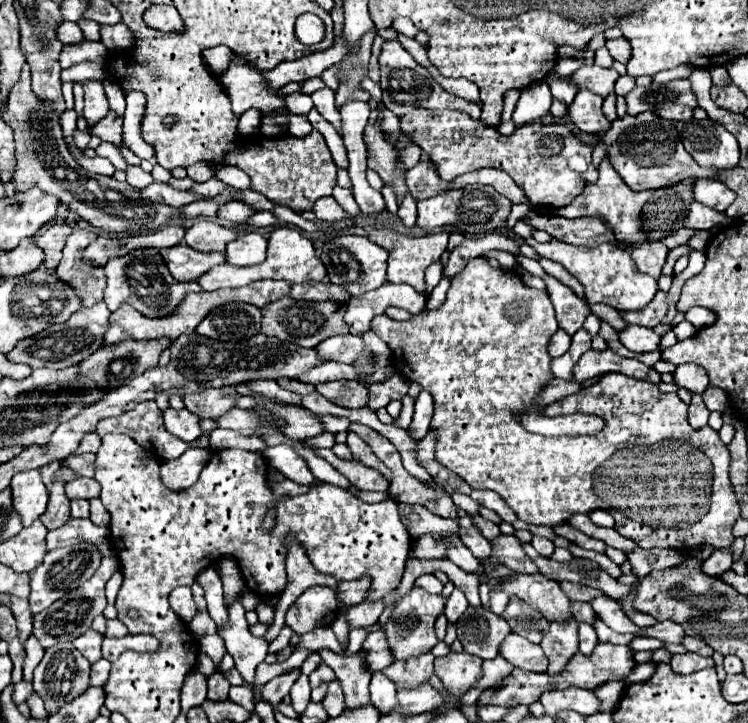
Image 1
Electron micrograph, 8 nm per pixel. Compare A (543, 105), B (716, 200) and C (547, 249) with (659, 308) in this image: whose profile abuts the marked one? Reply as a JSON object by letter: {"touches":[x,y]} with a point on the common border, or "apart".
{"A":"apart","B":"apart","C":{"touches":[642,307]}}

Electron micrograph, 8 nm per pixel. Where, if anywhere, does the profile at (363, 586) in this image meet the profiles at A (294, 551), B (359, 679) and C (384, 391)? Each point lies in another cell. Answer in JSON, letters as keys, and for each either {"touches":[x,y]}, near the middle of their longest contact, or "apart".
{"A":{"touches":[341,595]},"B":"apart","C":"apart"}

